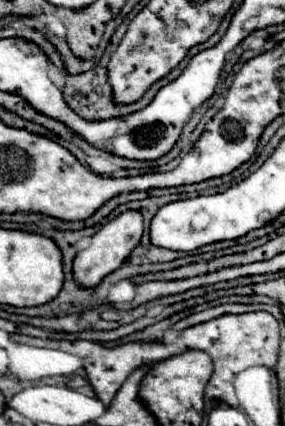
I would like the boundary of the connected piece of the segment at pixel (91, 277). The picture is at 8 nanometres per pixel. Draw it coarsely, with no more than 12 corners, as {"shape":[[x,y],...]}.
{"shape":[[120,213],[76,253],[84,289],[116,271],[140,243],[142,215]]}

